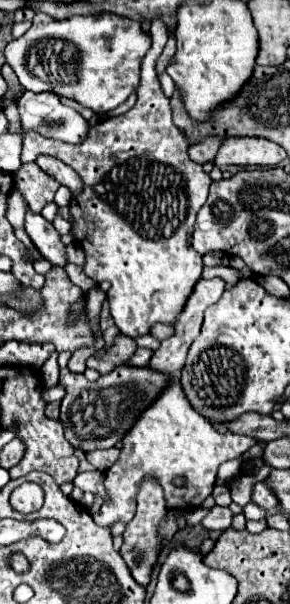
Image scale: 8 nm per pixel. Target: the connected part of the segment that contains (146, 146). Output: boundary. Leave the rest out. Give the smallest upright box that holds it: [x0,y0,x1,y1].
[21,20,212,338]

